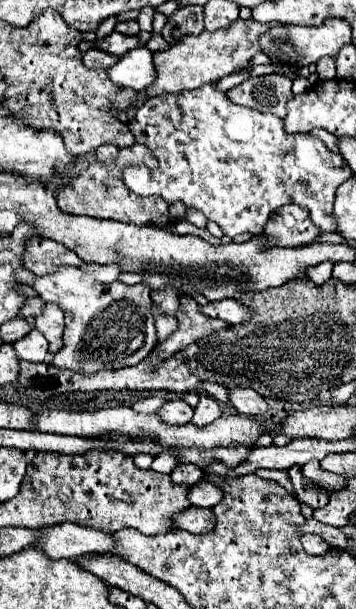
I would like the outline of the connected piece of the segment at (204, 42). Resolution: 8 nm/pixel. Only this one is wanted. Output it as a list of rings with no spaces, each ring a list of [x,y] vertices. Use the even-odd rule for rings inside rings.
[[[236,20],[232,26],[216,32],[202,32],[198,36],[184,36],[164,52],[154,52],[154,64],[158,68],[158,80],[146,88],[148,96],[180,94],[184,90],[196,90],[204,84],[216,84],[224,76],[250,66],[252,58],[262,52],[258,36],[274,26],[282,24],[256,24],[254,20]]]

